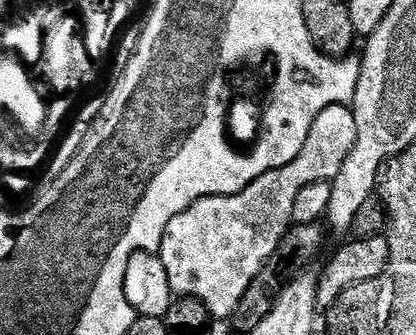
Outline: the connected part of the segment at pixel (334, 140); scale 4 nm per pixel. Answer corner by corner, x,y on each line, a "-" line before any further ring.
329,106
324,108
324,112
320,112
320,116
316,116
308,132
308,140
304,140
304,148
300,148
300,156
296,156
296,160
268,171
238,194
217,194
211,198
200,198
184,212
180,212
180,216
176,216
168,224
160,251
164,272
168,272
171,293
178,298
195,298
200,304
204,304
204,308
208,308
211,319
233,319
244,292
248,292
248,284
256,280
260,268
264,268
272,252
283,245
282,237
285,236
286,229
291,229
292,226
292,204
296,204
296,196
300,196
300,191
308,188
308,184
331,183
352,152
354,144
356,119
351,107

